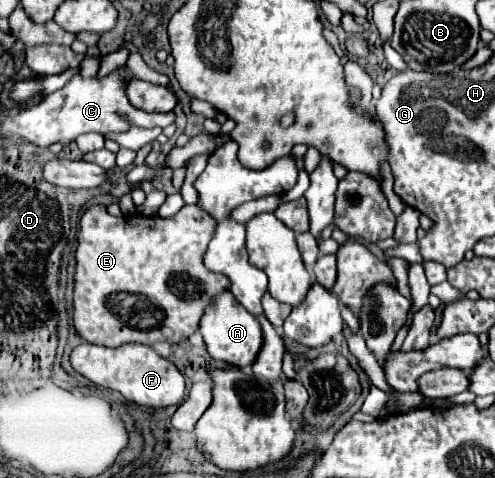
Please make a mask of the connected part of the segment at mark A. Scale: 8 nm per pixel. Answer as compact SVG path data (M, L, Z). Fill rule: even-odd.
M224 292L224 294L216 296L214 304L206 310L206 316L200 320L200 332L204 336L208 354L214 360L222 360L236 368L252 366L254 358L258 356L258 352L262 350L262 344L264 344L264 334L262 334L260 322L250 312L246 312L246 308L242 308L238 304L238 300L234 300L232 292Z

